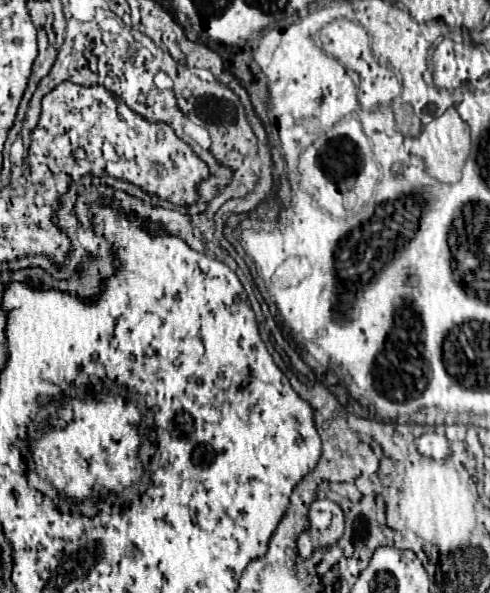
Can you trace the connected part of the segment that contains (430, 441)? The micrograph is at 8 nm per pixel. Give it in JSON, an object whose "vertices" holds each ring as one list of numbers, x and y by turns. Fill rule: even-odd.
{"vertices":[[422,434,420,438,416,438,416,448,420,454,430,456,430,458,446,458,448,456,448,440,444,434]]}

